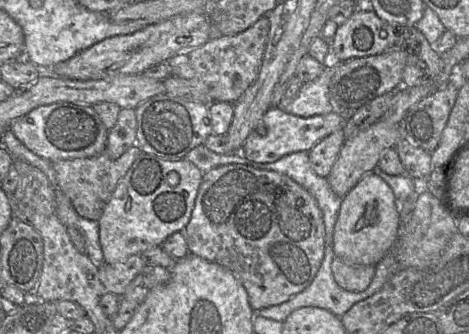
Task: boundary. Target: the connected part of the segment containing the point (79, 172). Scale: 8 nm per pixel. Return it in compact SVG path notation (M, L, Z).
M135 142L117 159L110 159L103 152L88 158L52 162L52 165L56 173L58 186L71 201L76 213L84 219L98 221L118 182L141 153L142 151Z

